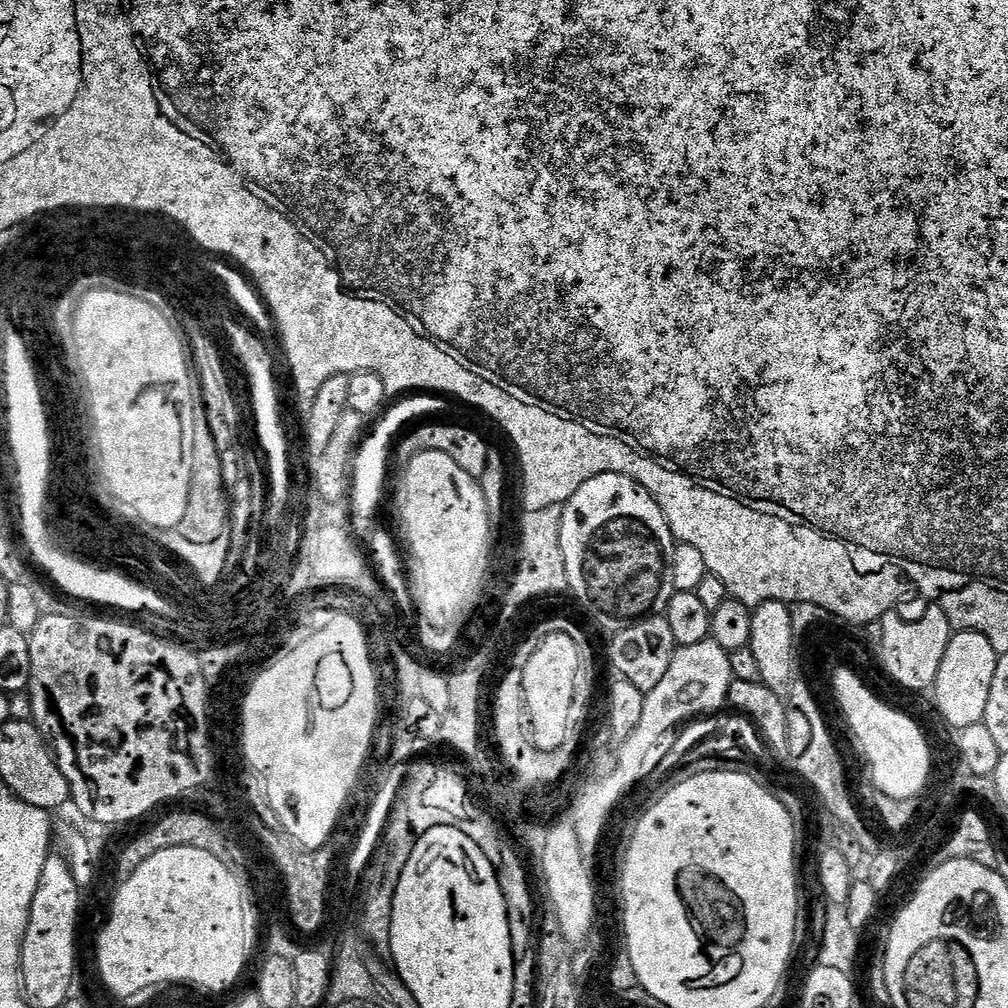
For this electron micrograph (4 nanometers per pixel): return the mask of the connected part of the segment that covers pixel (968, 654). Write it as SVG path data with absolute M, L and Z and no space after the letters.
M975 630L953 631L950 642L946 646L946 654L942 654L942 666L938 666L938 678L932 683L931 695L936 695L936 708L940 716L952 727L959 730L966 726L974 726L983 721L986 714L986 701L990 699L990 685L994 683L994 670L998 653L990 646L990 638Z

